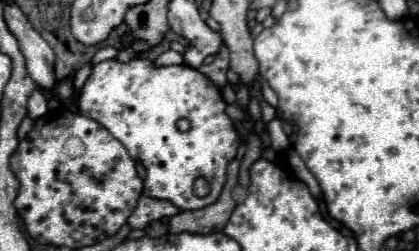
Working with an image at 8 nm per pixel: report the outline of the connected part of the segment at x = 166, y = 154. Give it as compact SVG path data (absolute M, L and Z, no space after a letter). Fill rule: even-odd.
M134 58L130 62L120 60L106 60L100 64L94 64L92 74L88 76L86 84L80 90L80 96L76 100L78 112L82 116L88 116L96 122L100 122L104 128L112 132L128 150L128 154L136 160L140 160L146 168L146 180L144 180L144 194L156 200L168 200L180 210L198 210L214 204L224 188L226 182L226 166L236 158L240 138L236 132L234 122L228 118L226 102L220 94L220 90L214 86L214 82L198 72L196 68L190 68L186 64L180 66L156 66L148 58ZM180 118L190 120L188 132L178 132L176 122ZM196 178L206 178L212 186L212 192L206 198L198 198L192 192L192 184Z

